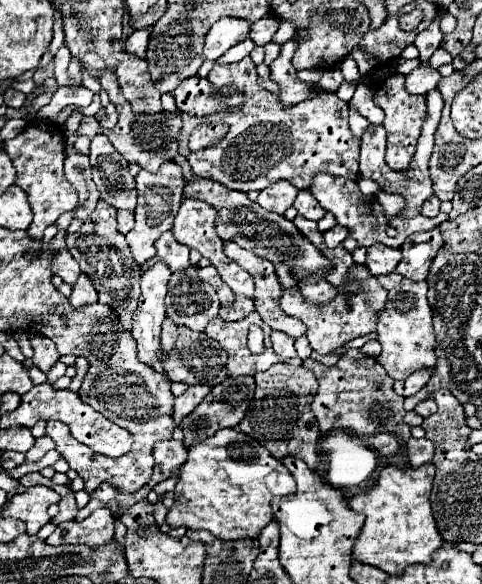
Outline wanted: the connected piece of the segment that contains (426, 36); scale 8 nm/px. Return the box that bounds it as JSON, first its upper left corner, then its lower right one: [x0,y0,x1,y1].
[414,19,442,67]

